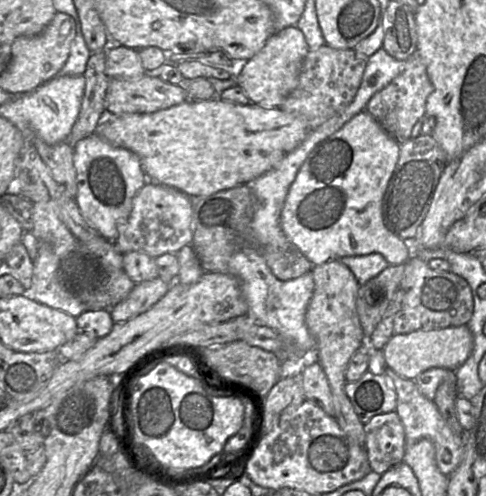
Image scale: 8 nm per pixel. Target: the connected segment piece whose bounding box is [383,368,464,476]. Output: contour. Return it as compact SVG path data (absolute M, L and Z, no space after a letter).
M385 368L395 386L397 394L396 413L400 417L405 430L405 448L421 439L430 440L435 447L435 458L439 470L446 476L451 475L462 460L464 439L457 436L445 422L433 400L425 397L412 379L407 379L394 371Z

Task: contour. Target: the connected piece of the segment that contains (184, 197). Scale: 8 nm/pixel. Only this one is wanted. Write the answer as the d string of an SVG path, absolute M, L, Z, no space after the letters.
M147 181L133 197L131 213L127 222L119 226L119 233L114 242L123 254L137 251L152 258L167 253L176 254L184 246L192 243L193 212L194 199L192 197L173 187Z

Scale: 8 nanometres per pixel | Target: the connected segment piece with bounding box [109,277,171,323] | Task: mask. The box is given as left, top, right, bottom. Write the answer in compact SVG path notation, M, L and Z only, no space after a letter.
M159 277L135 284L129 295L109 310L114 323L125 322L147 311L168 292L170 286Z

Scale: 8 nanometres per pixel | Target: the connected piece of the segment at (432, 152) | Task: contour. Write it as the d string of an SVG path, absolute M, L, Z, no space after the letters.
M419 135L400 143L399 158L382 200L382 214L389 231L405 240L415 238L448 158L432 135Z

